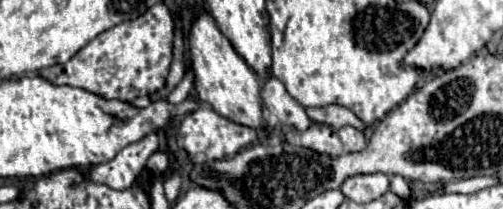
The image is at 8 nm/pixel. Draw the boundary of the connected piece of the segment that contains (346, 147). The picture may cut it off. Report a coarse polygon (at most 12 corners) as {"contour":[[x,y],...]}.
{"contour":[[353,126],[337,130],[343,152],[365,148],[365,134]]}

